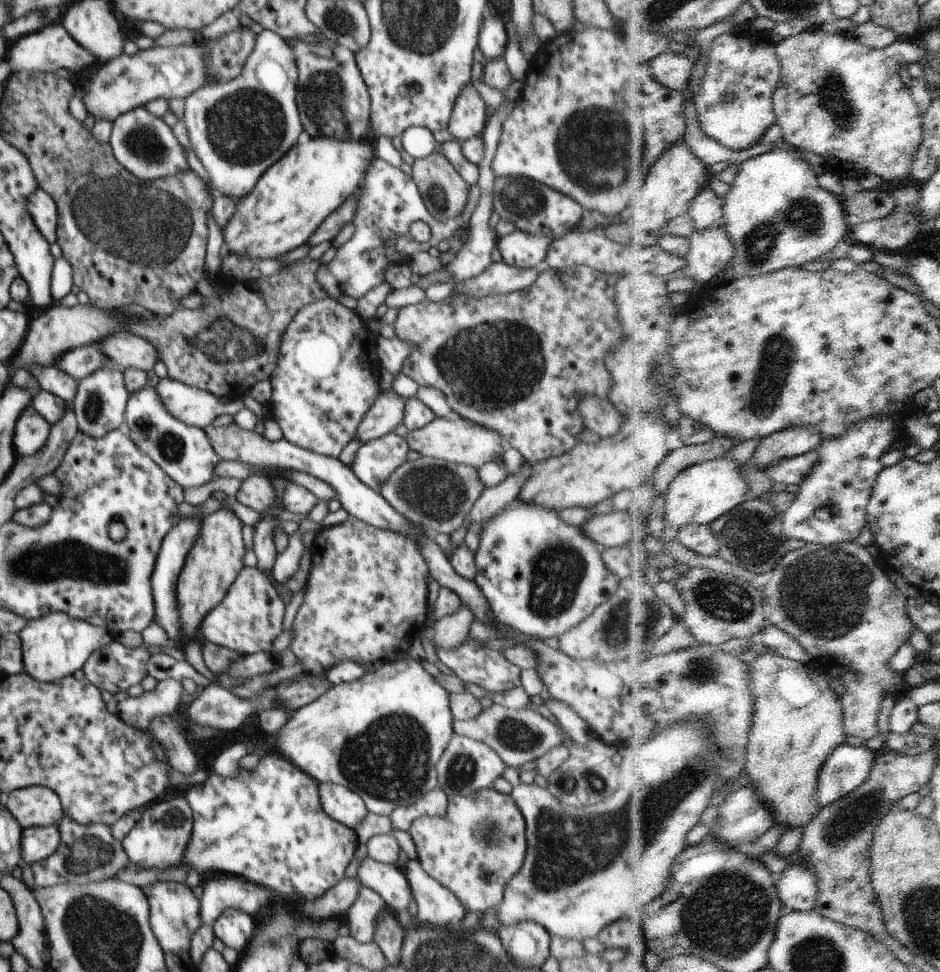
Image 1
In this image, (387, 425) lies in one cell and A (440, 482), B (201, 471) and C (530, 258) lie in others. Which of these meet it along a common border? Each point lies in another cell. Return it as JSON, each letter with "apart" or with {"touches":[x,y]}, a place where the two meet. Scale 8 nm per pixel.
{"A":"apart","B":"apart","C":"apart"}

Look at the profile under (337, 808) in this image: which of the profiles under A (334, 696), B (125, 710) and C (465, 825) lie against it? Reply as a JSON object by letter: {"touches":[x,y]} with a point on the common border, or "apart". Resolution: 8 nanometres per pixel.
{"A":{"touches":[349,789]},"B":"apart","C":"apart"}

